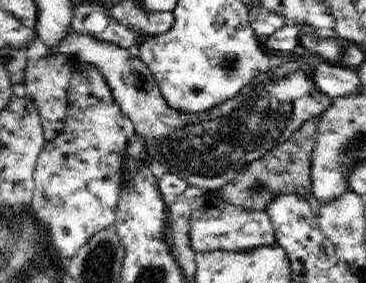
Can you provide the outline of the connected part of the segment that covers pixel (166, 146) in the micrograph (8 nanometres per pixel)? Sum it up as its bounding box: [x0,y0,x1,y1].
[26,33,332,191]

